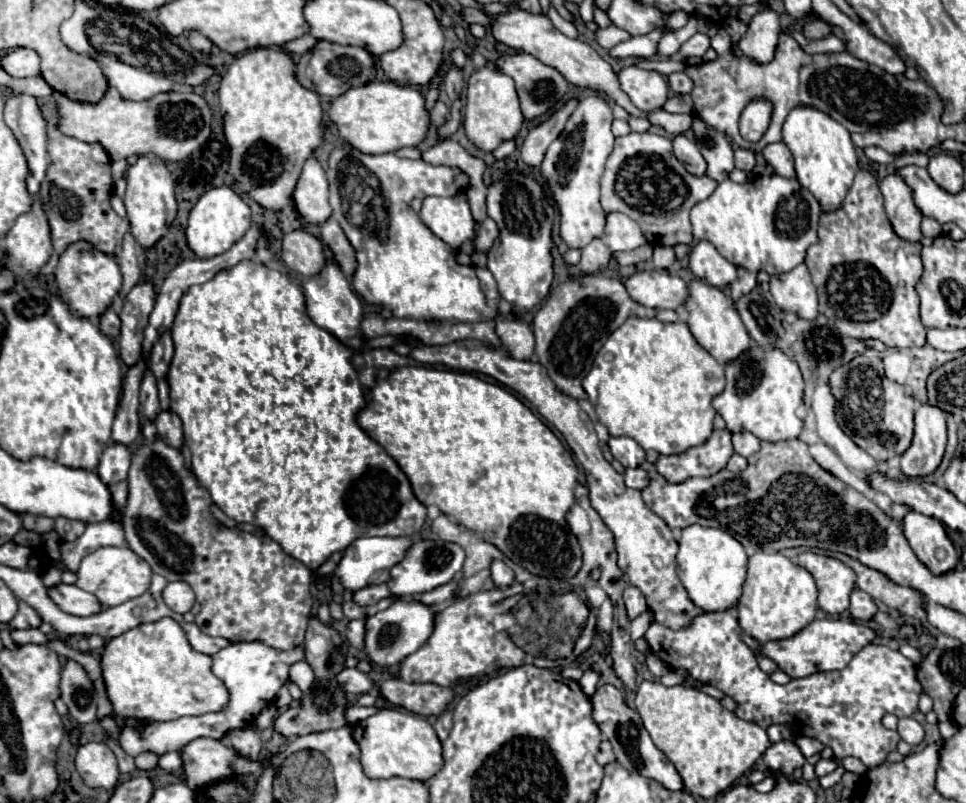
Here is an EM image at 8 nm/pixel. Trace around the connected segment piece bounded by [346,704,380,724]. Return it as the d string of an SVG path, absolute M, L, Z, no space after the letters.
M350 706L350 712L346 712L346 716L350 716L350 722L352 724L356 724L358 720L366 720L368 716L372 716L372 714L376 714L376 712L380 712L380 708L376 708L376 706L372 706L372 708L364 708L364 706Z

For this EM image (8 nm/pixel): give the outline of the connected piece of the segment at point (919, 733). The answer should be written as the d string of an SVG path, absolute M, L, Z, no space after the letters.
M900 718L898 720L898 734L908 744L920 744L924 738L924 728L914 718Z

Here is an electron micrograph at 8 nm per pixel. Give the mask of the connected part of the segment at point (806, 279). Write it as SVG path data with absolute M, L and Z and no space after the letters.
M806 264L796 266L792 272L784 272L770 278L770 294L784 312L794 312L804 320L818 316L816 286Z

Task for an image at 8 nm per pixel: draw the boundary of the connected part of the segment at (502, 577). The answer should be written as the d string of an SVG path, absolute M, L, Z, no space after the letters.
M494 560L490 564L490 572L492 572L492 580L498 588L504 588L504 586L510 586L514 582L514 572L512 568L508 568L502 560Z

